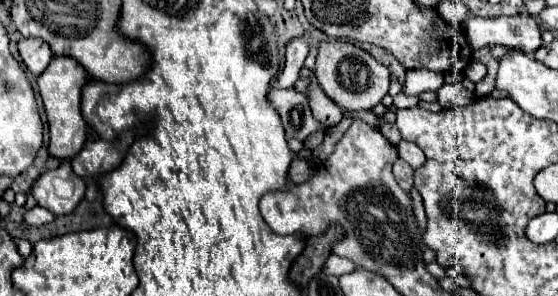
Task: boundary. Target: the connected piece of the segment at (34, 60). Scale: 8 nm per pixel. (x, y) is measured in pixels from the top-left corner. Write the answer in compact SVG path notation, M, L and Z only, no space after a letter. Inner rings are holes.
M21 38L19 40L19 54L33 76L39 76L47 68L49 60L53 58L51 48L41 38Z

